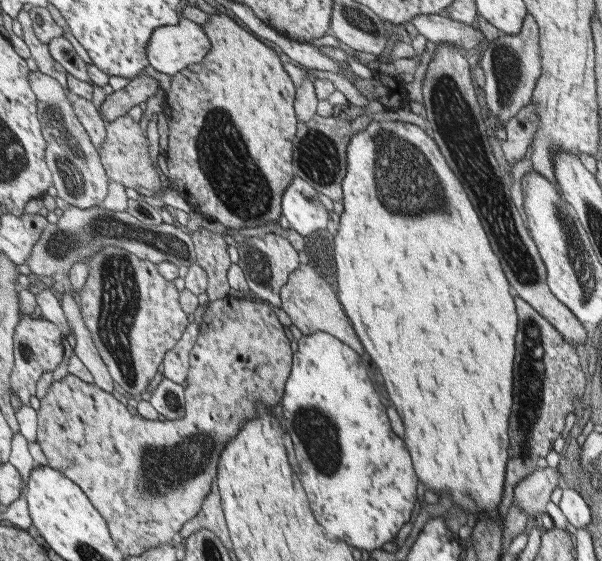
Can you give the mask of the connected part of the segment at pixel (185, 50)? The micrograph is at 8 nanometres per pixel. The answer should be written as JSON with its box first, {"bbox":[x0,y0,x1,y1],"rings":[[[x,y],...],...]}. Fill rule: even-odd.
{"bbox":[146,18,211,77],"rings":[[[180,18],[180,24],[166,25],[152,32],[150,44],[146,49],[148,65],[160,73],[171,77],[184,72],[190,64],[196,65],[211,49],[211,42],[203,27],[194,23],[191,19]]]}

